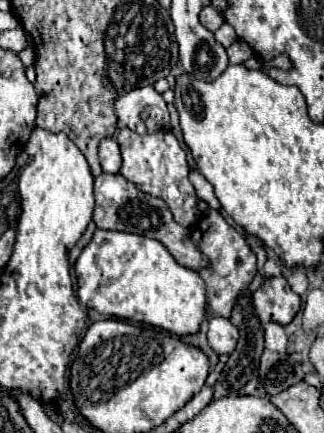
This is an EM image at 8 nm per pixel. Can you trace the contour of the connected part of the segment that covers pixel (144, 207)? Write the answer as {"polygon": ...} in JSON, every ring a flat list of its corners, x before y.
{"polygon":[[100,173,94,181,94,197,96,197,96,209,94,209,94,223,98,229,110,229,110,231,126,231,126,233,136,233,136,235,146,235,152,239,158,239,172,255,174,259,194,271,210,267,208,259,202,255,202,251,194,245,190,239,188,227,180,225,174,221,174,215,170,213,168,205,152,197,144,191,140,191,134,183,126,181,122,175,112,175,112,173]]}

